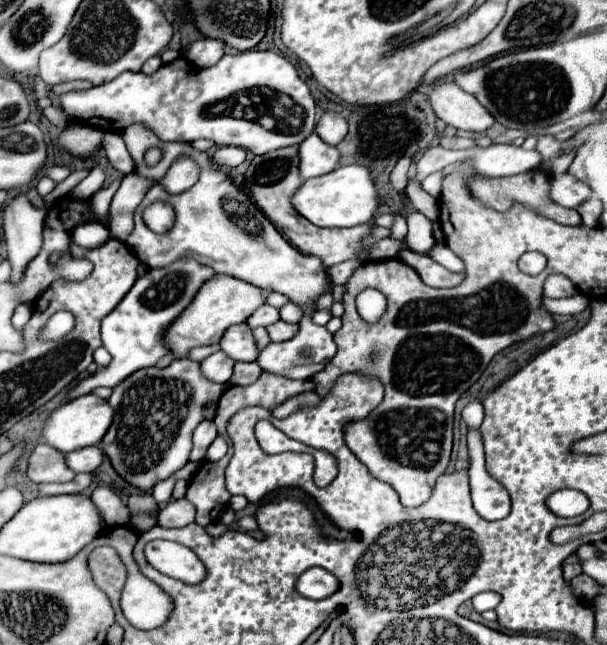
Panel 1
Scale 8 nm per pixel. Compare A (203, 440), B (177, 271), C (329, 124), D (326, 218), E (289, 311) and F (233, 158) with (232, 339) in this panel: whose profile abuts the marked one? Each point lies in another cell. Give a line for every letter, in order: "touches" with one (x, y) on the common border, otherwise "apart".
A: apart
B: apart
C: apart
D: apart
E: apart
F: apart

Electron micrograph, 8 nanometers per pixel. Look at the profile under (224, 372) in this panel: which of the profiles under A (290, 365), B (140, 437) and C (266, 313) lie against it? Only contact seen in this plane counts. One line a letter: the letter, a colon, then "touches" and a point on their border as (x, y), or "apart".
A: apart
B: touches (210, 379)
C: apart

